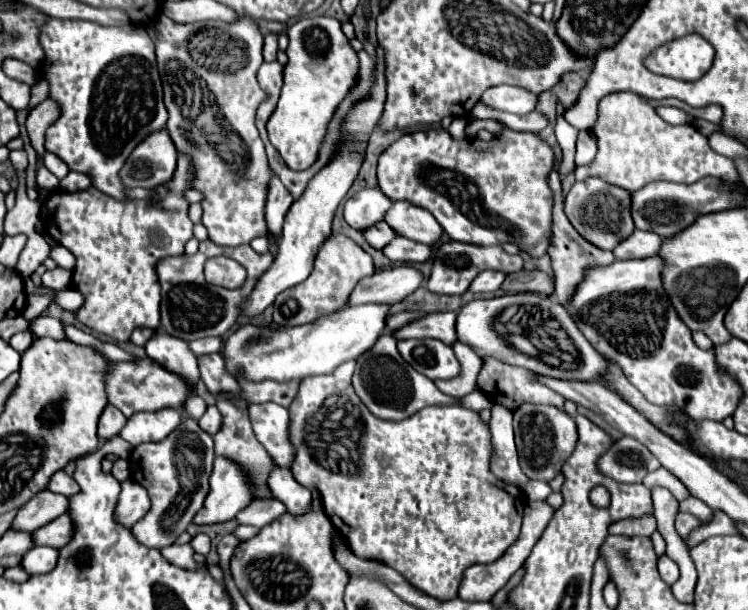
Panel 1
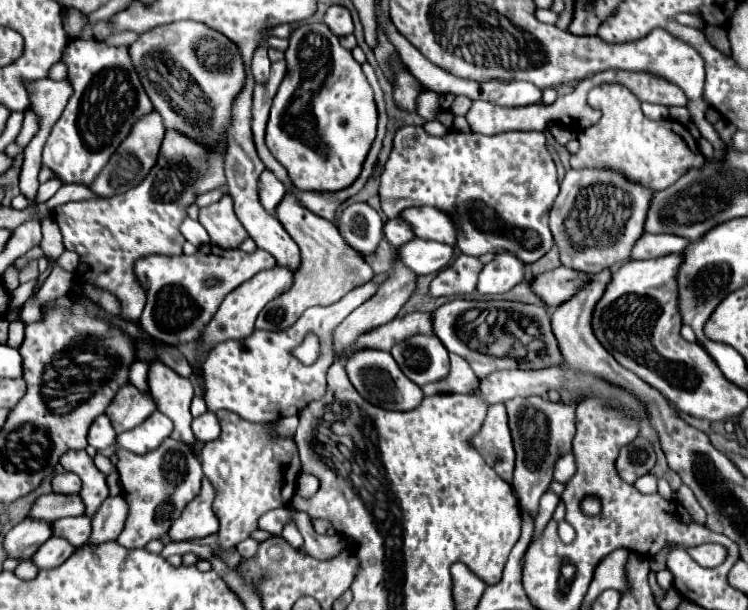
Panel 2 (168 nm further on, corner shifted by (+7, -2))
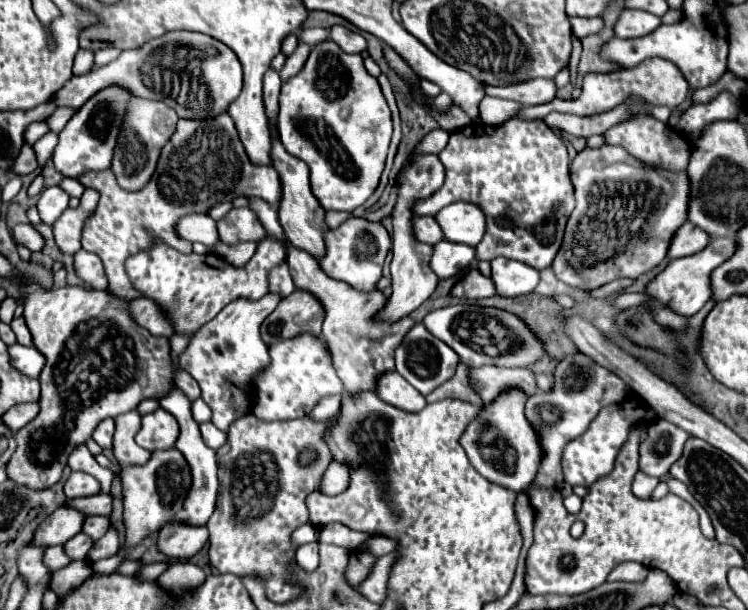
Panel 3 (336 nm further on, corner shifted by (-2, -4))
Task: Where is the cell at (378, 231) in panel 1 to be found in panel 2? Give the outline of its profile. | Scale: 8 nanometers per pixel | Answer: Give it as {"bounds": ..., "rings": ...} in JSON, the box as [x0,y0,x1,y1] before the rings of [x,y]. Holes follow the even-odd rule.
{"bounds":[384,217,416,249],"rings":[[[402,217],[390,219],[390,221],[386,223],[386,227],[384,227],[384,235],[386,235],[386,239],[388,239],[396,249],[416,237],[414,231],[412,231],[412,227],[410,227],[410,223],[404,221]]]}

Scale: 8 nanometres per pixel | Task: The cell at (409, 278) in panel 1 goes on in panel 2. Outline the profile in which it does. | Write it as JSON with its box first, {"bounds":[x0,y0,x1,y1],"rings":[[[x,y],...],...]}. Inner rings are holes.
{"bounds":[204,283,378,423],"rings":[[[368,283],[352,289],[340,301],[328,307],[312,307],[302,313],[302,317],[284,331],[254,331],[248,339],[226,341],[212,349],[204,363],[206,381],[206,405],[210,411],[228,409],[250,423],[276,421],[276,417],[298,415],[308,403],[318,401],[326,393],[326,371],[334,363],[332,333],[334,329],[372,293],[378,285]],[[314,333],[320,339],[320,357],[314,365],[302,365],[292,351],[304,341],[306,335]]]}

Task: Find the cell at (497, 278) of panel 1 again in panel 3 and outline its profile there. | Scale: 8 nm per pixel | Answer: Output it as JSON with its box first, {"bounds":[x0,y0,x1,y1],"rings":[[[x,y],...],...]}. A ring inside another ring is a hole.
{"bounds":[491,257,539,297],"rings":[[[497,257],[491,261],[491,279],[501,297],[519,297],[531,293],[539,283],[539,271],[521,261]]]}

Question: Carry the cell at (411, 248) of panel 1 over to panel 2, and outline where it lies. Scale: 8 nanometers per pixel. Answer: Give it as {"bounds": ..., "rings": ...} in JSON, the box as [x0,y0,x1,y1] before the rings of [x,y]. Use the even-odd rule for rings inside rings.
{"bounds":[398,239,454,275],"rings":[[[412,239],[408,245],[402,245],[398,253],[404,265],[410,267],[414,273],[430,275],[430,273],[438,273],[450,263],[454,255],[454,247],[438,241]]]}

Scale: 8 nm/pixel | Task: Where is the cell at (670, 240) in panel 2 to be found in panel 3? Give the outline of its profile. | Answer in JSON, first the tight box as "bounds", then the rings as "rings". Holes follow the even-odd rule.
{"bounds":[667,223,711,259],"rings":[[[685,223],[673,235],[671,245],[669,245],[669,251],[667,251],[667,257],[669,259],[679,259],[679,257],[695,255],[695,253],[699,253],[701,249],[707,247],[709,239],[711,237],[705,235],[705,231],[701,231],[699,227],[691,225],[691,223]]]}

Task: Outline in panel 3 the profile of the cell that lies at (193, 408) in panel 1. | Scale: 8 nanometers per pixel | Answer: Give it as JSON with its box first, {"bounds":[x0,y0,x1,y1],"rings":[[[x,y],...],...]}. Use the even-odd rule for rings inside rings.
{"bounds":[193,399,211,423],"rings":[[[195,399],[193,401],[193,417],[195,417],[197,423],[211,421],[211,409],[209,409],[209,405],[203,399]]]}

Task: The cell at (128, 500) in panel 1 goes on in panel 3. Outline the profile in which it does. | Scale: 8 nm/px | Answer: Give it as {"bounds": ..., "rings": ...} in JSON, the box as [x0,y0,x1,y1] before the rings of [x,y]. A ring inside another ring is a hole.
{"bounds":[87,523,119,561],"rings":[[[111,523],[109,525],[109,531],[93,543],[89,555],[87,555],[87,561],[97,561],[97,559],[103,559],[103,557],[111,557],[115,555],[119,549],[119,533],[117,533],[117,527]]]}

